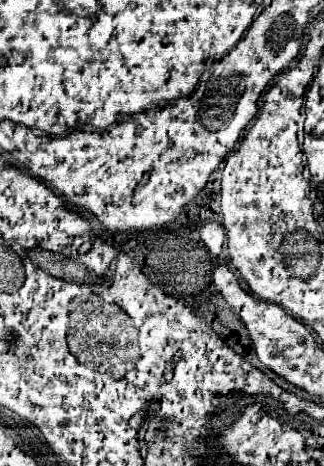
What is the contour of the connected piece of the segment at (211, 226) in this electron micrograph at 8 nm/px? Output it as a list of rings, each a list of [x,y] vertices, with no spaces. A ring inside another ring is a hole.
[[[215,220],[203,222],[203,226],[201,226],[201,240],[205,242],[205,246],[209,248],[211,254],[217,256],[221,252],[223,238],[225,238],[225,234],[223,234],[223,228],[221,228],[219,222],[215,222]]]

